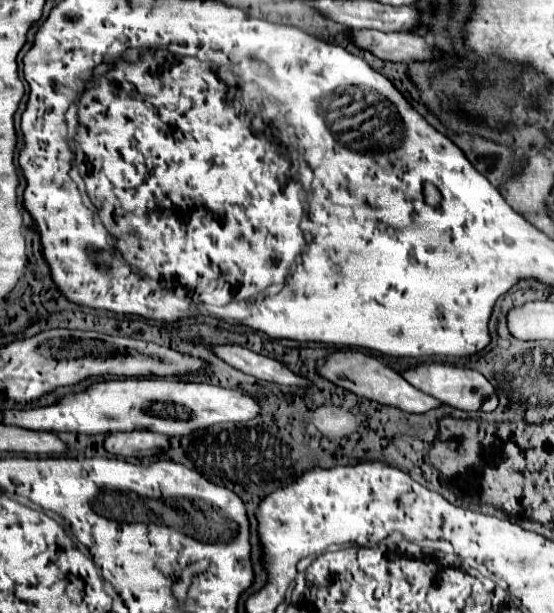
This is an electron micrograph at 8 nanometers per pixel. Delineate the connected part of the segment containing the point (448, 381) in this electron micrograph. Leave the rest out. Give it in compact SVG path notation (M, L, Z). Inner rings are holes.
M431 363L431 365L419 365L401 375L419 391L429 393L431 397L441 399L445 405L457 407L461 411L495 411L499 403L495 387L479 371L473 371L473 369L463 369L455 365L445 365L445 363Z

